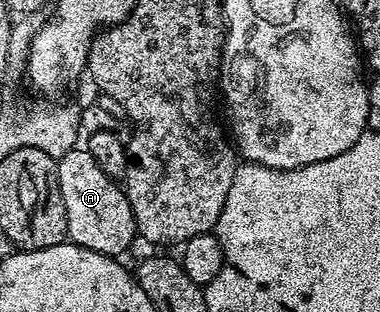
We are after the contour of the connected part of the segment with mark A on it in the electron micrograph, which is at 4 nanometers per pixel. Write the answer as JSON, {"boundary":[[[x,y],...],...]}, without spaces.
{"boundary":[[[87,149],[68,151],[57,160],[56,194],[65,210],[64,228],[68,238],[95,253],[114,257],[121,254],[138,238],[135,217],[122,184],[107,177]]]}

